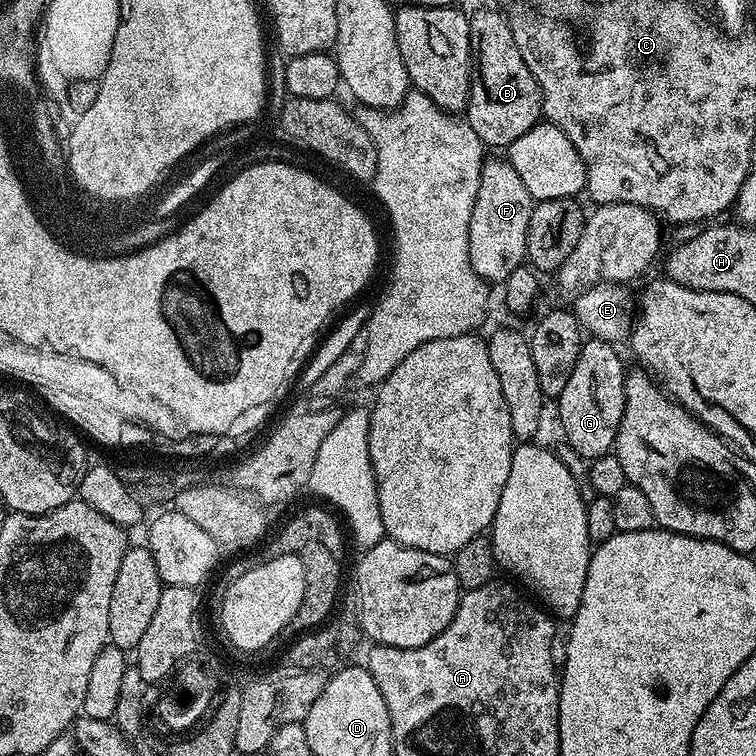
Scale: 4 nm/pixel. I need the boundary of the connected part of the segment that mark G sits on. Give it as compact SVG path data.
M585 339L580 345L578 362L574 362L574 374L570 374L570 382L566 382L566 390L562 390L558 398L564 436L585 462L609 455L615 449L618 426L626 406L626 367L612 348L615 347L607 340Z

